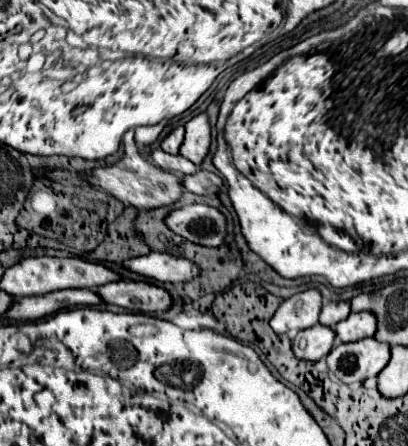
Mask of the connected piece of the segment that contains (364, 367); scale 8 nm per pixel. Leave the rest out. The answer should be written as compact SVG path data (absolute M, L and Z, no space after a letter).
M364 338L358 342L336 344L326 356L328 374L336 374L340 382L354 384L378 376L388 364L390 346L374 338Z

